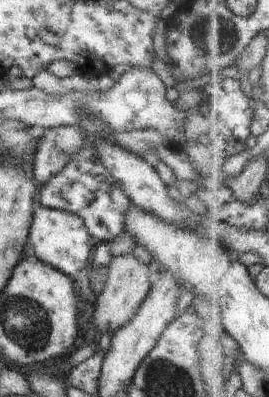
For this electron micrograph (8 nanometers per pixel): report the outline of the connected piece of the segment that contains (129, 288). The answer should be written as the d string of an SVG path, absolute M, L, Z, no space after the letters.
M133 254L115 257L109 263L109 273L103 291L98 295L98 302L93 313L93 324L98 333L113 335L120 327L127 325L139 311L139 307L153 284L153 275L148 265L142 263Z

